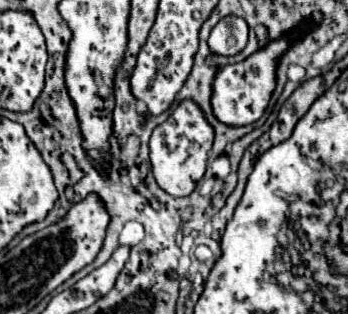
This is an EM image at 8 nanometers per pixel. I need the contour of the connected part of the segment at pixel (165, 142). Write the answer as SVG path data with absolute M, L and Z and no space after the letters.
M192 100L180 102L168 120L154 128L150 138L150 162L158 186L172 196L188 196L206 172L212 140L212 126L206 122L202 112L198 112L198 106Z

